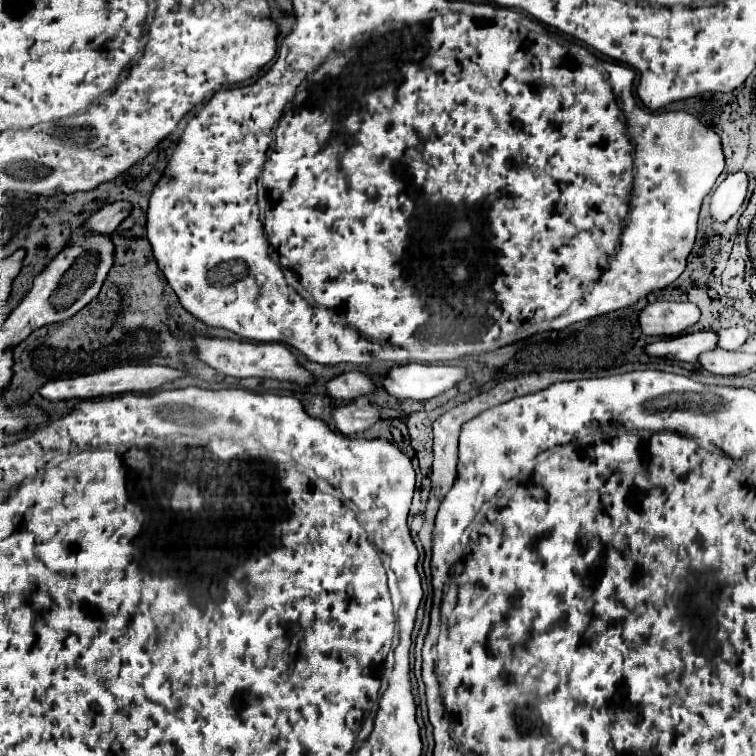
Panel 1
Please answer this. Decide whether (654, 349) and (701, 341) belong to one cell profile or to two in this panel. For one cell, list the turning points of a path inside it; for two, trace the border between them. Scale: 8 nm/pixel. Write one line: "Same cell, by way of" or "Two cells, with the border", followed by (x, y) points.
Same cell, by way of (677, 345)

